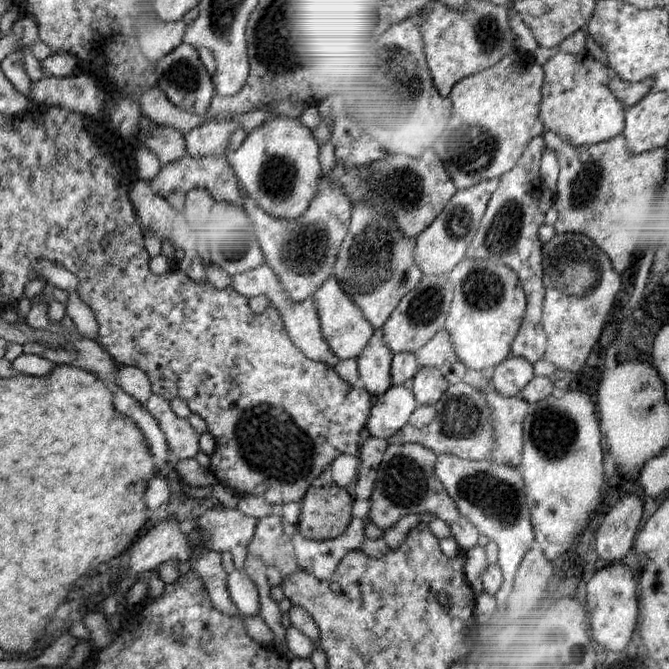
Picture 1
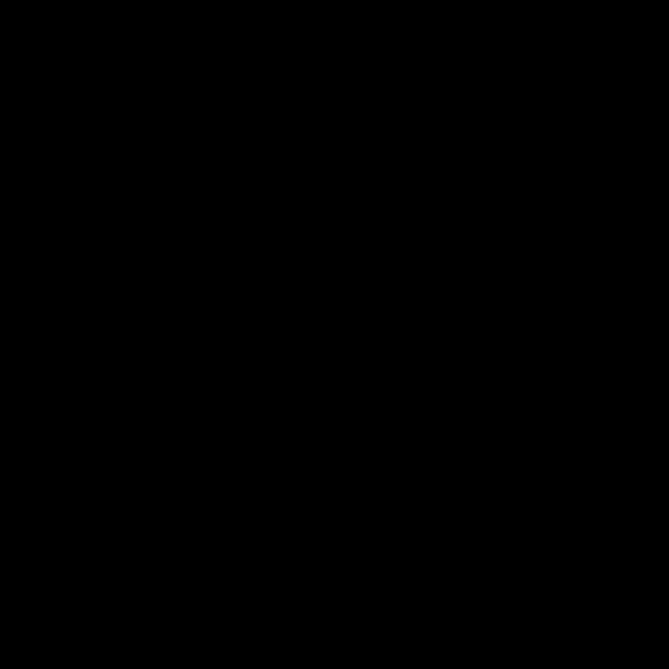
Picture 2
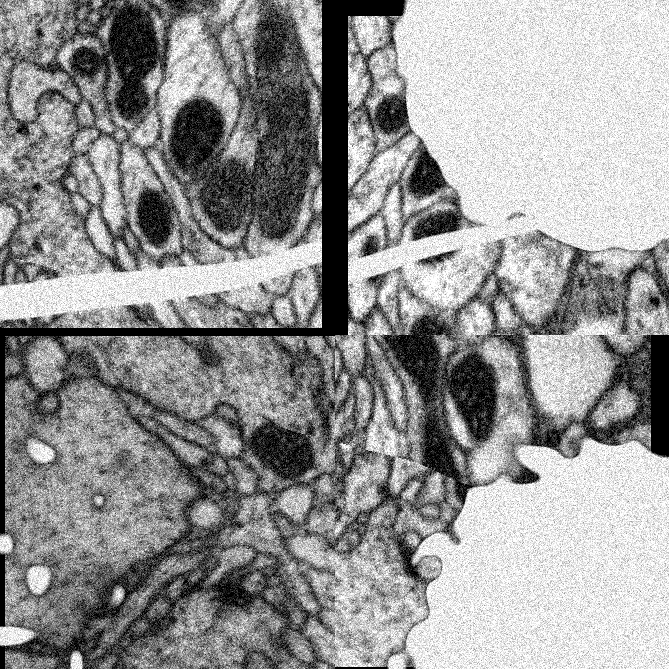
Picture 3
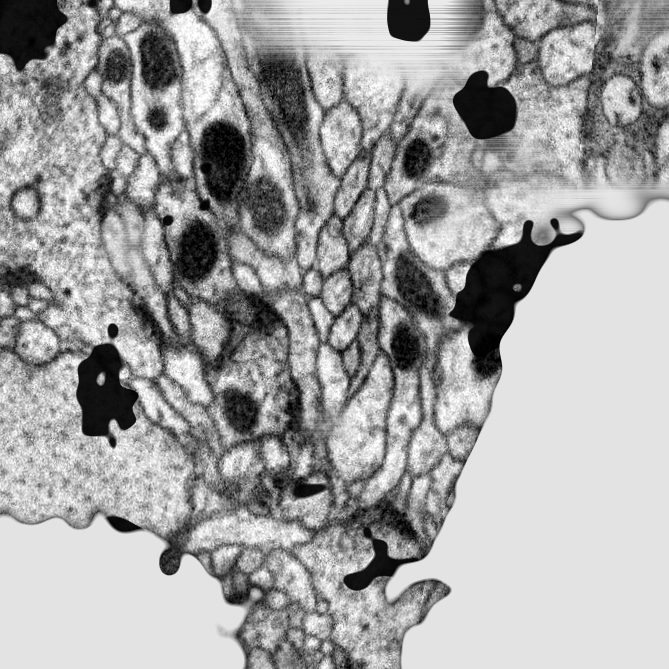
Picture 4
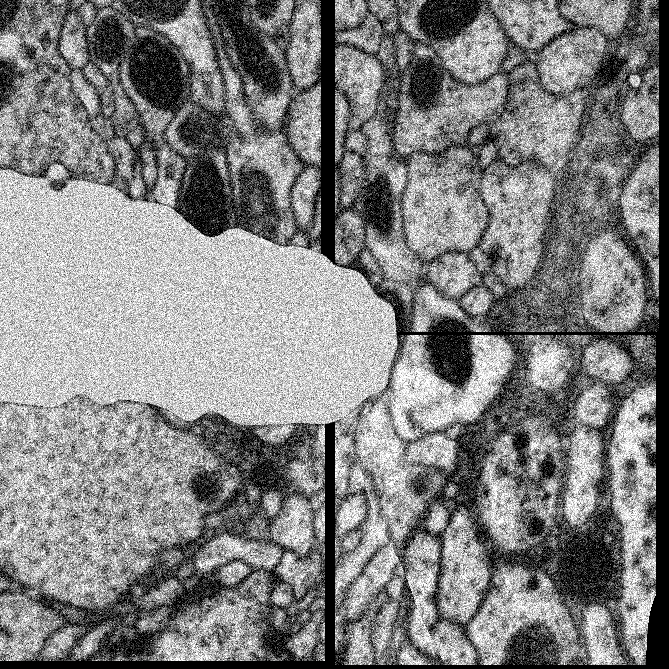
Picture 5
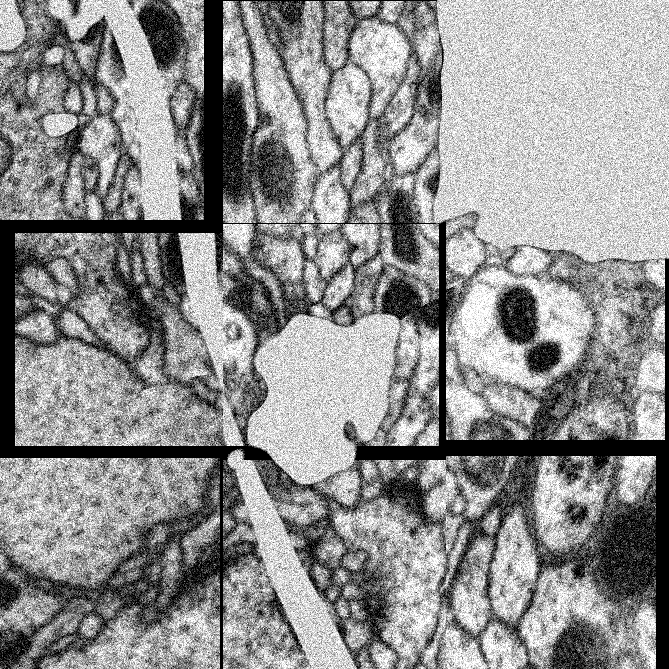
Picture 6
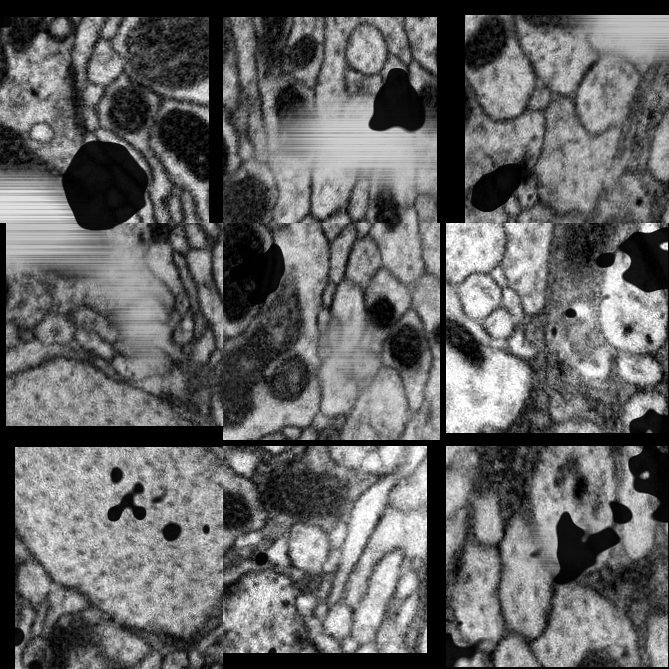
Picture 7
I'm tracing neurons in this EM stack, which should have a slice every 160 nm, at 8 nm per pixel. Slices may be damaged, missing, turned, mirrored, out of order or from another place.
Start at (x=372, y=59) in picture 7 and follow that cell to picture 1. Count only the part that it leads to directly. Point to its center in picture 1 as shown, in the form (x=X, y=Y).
(x=480, y=36)

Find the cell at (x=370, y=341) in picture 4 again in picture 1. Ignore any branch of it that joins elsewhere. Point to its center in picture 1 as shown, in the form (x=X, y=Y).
(x=407, y=484)

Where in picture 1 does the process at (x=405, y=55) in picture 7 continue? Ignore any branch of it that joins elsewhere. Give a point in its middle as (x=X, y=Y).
(x=389, y=87)

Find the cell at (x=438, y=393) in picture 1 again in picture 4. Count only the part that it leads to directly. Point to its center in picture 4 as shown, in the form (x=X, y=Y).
(x=365, y=265)

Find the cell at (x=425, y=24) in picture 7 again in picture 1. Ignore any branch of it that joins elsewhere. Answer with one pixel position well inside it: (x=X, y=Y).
(x=574, y=101)

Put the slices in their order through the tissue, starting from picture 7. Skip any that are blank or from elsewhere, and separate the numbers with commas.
7, 5, 6, 4, 3, 1

